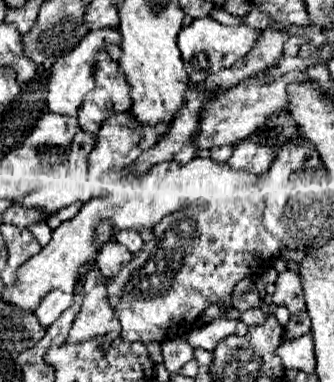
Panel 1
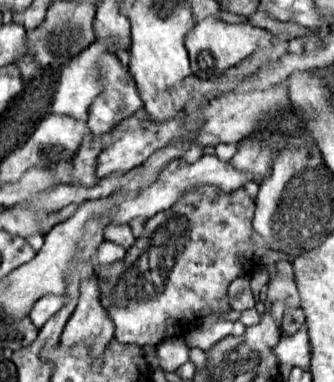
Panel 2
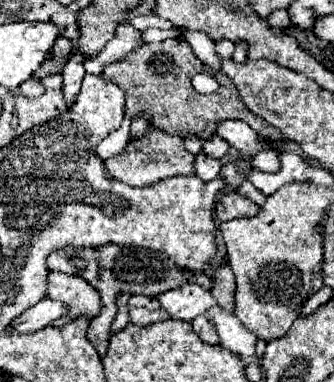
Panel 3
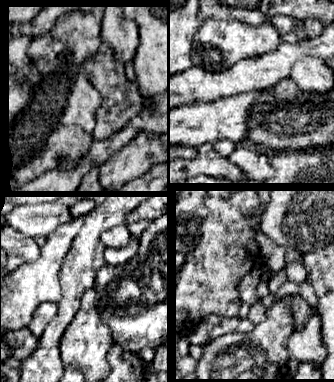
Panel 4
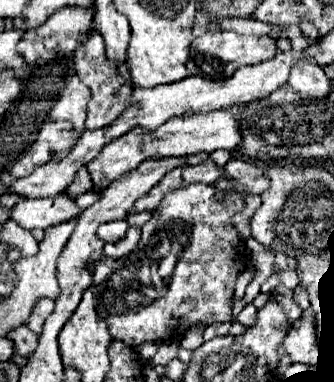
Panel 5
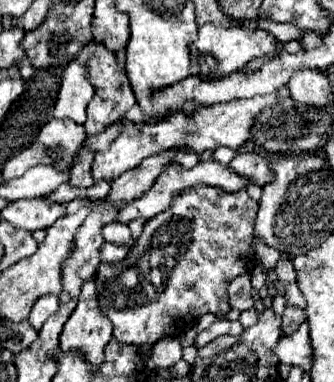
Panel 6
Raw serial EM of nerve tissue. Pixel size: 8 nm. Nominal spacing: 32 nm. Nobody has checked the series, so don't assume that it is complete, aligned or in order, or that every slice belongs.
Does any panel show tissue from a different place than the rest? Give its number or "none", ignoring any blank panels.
3

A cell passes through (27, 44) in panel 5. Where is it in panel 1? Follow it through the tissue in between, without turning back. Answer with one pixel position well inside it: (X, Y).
(61, 25)

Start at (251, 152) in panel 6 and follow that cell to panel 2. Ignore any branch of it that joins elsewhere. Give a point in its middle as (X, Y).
(250, 157)

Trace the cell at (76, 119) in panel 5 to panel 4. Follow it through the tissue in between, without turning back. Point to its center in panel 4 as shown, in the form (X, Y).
(84, 100)

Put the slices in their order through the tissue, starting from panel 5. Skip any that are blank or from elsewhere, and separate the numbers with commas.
5, 4, 6, 2, 1

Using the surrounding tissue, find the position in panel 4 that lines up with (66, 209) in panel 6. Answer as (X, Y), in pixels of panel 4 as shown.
(67, 214)

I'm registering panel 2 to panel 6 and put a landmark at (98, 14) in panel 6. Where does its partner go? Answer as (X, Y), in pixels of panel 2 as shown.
(100, 18)

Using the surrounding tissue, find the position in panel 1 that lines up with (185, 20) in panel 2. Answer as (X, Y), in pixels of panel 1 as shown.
(180, 20)

